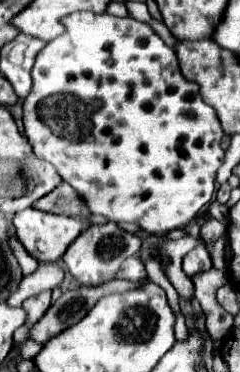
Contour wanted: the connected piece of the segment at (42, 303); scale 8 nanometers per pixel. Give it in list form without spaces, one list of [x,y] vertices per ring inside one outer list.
[[[49,290],[39,294],[39,296],[35,296],[35,298],[29,298],[23,304],[23,308],[27,312],[27,322],[29,324],[37,324],[37,320],[41,320],[41,316],[47,312],[49,306],[51,306],[51,292]]]

